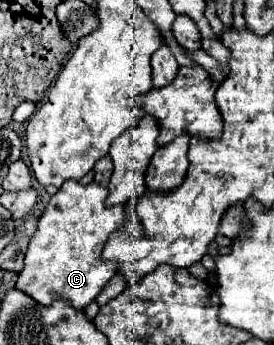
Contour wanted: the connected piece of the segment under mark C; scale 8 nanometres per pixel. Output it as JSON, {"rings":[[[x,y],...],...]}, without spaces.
{"rings":[[[68,180],[48,202],[44,214],[38,220],[38,230],[32,236],[28,250],[24,254],[24,268],[18,274],[16,288],[28,294],[32,300],[36,300],[40,306],[50,306],[54,300],[68,300],[74,308],[84,310],[108,284],[108,280],[116,274],[114,264],[102,262],[100,254],[104,248],[104,242],[114,230],[120,230],[124,220],[126,220],[126,208],[124,206],[114,206],[106,208],[104,200],[108,196],[108,190],[98,186],[96,182],[82,186],[76,180]]]}

